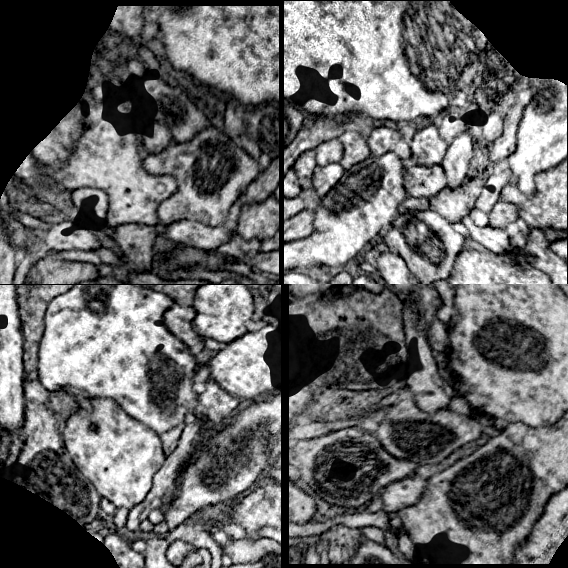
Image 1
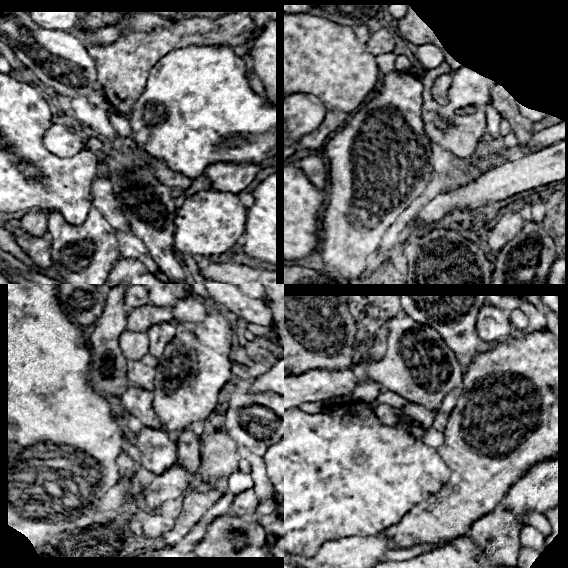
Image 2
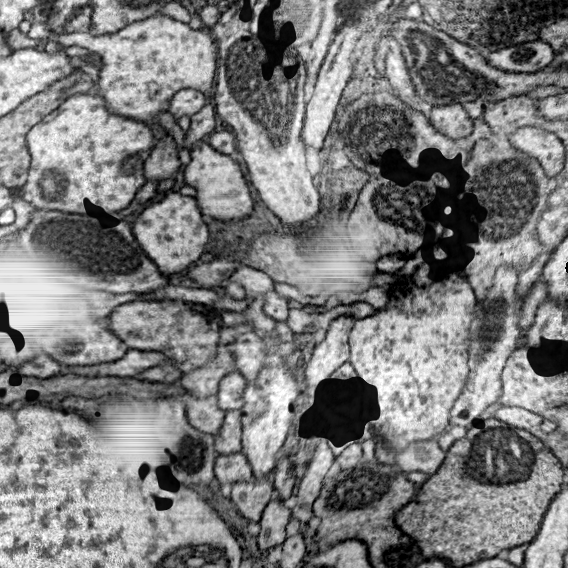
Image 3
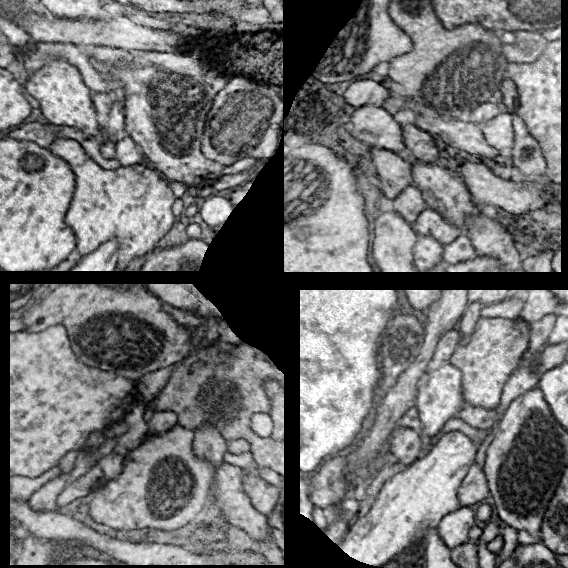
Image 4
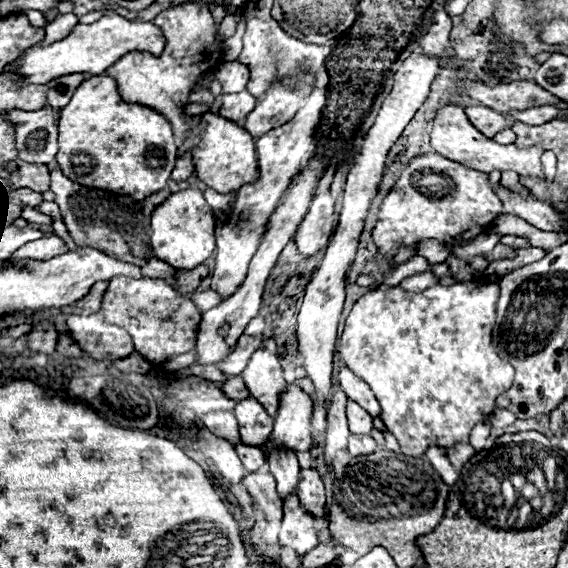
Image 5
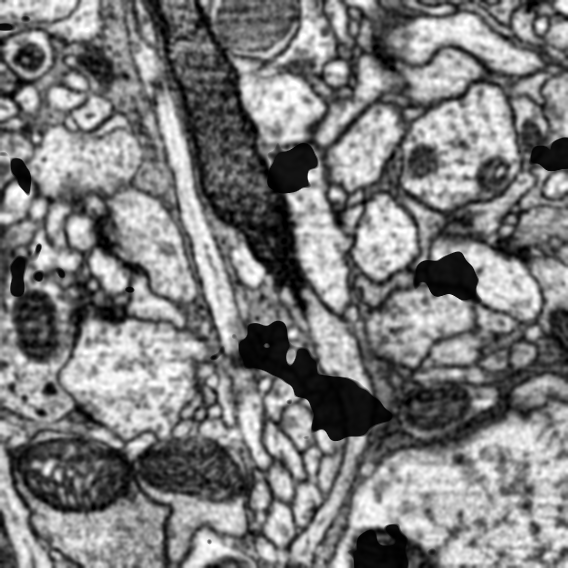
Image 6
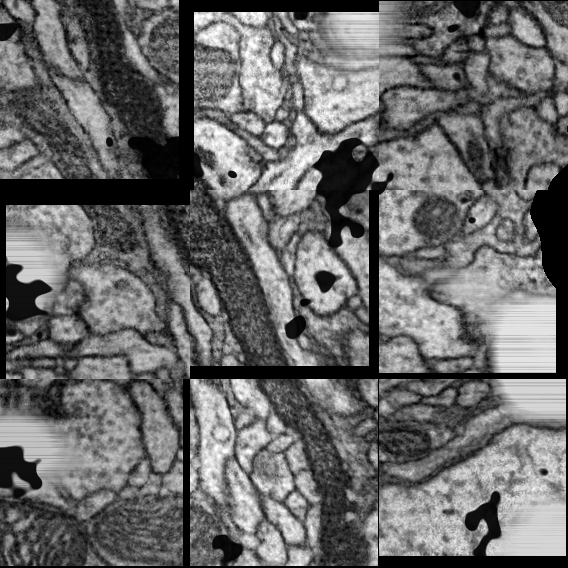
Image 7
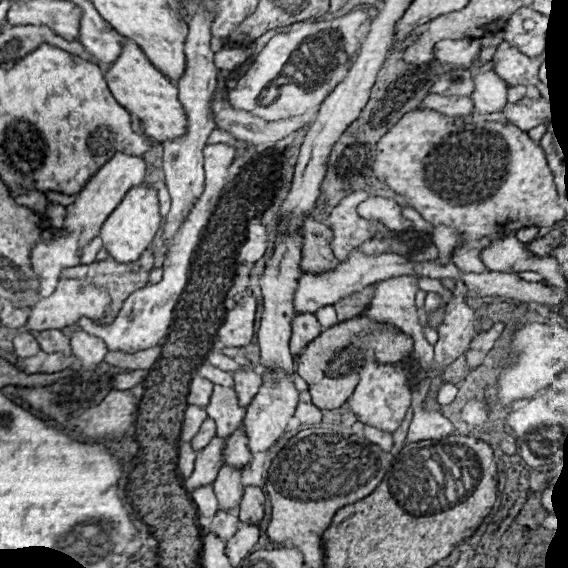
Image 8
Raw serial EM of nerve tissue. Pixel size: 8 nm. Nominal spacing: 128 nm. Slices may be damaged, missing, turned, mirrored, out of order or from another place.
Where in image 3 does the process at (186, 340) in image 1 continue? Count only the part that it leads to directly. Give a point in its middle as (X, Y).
(150, 61)

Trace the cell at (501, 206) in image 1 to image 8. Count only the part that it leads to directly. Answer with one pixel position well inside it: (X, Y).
(307, 415)

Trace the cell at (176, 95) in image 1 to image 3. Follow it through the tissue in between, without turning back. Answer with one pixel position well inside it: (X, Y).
(41, 365)

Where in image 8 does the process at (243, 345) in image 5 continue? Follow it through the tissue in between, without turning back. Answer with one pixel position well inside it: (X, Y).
(239, 327)

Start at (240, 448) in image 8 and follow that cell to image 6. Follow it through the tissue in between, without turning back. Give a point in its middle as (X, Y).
(250, 415)

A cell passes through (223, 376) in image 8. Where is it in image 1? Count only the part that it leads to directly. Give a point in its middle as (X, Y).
(324, 178)

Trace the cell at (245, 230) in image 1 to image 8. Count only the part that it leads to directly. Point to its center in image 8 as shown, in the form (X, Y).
(72, 299)

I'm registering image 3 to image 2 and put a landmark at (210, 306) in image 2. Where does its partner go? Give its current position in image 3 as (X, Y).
(251, 325)

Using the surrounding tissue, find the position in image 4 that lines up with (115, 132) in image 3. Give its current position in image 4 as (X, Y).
(61, 194)

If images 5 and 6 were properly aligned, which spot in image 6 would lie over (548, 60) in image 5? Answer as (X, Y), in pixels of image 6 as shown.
(38, 41)

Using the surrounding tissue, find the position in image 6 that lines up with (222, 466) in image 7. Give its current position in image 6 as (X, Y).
(250, 417)

